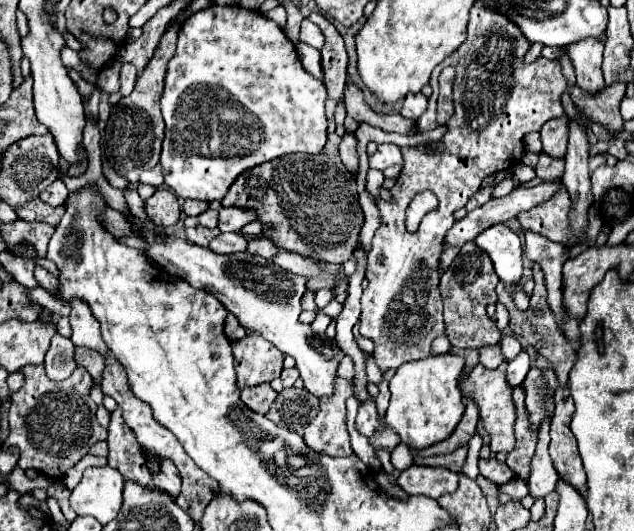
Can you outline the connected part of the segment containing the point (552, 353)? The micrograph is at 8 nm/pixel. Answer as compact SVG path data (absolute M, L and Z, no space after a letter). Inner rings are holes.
M532 263L532 273L534 273L534 293L532 293L532 299L530 299L530 307L528 311L518 311L513 303L512 297L506 293L504 289L504 283L500 281L496 287L496 293L498 297L498 302L501 302L508 309L510 313L510 329L516 337L522 337L526 339L530 345L534 345L536 349L546 349L546 351L538 351L542 357L546 357L552 365L554 365L554 371L556 371L556 377L558 377L558 383L560 385L566 385L568 383L568 373L576 361L576 349L564 339L558 323L556 323L556 317L546 301L546 283L544 283L544 273L540 269L538 263Z

